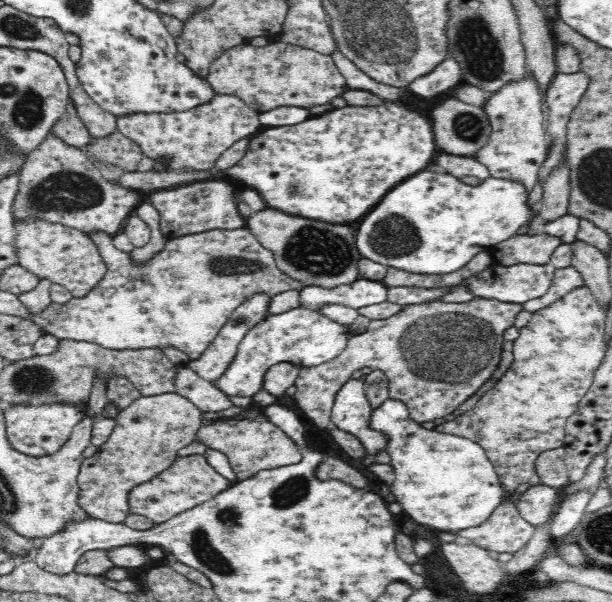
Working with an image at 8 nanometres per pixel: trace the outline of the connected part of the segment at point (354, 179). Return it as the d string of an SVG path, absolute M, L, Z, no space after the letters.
M383 102L380 105L376 106L342 106L341 108L334 108L333 110L322 114L321 116L313 116L308 118L306 121L296 125L287 125L280 127L267 128L259 135L254 136L250 139L249 144L247 145L246 153L244 157L230 169L226 171L217 171L217 169L212 168L208 171L198 171L198 170L172 170L168 169L165 171L155 171L146 169L138 172L124 172L117 180L117 184L120 187L125 187L126 189L134 190L162 190L170 187L177 187L178 185L190 184L193 181L200 182L206 181L206 179L224 179L225 177L234 177L240 179L245 185L245 187L254 188L261 196L266 203L266 207L274 208L284 213L311 219L318 220L321 222L328 223L352 223L352 221L360 221L366 213L370 213L371 209L374 209L375 205L378 205L379 201L382 201L382 197L386 195L391 189L394 189L396 185L406 181L408 177L424 171L434 155L436 155L436 142L434 139L434 132L430 120L422 117L421 114L408 110L402 106L402 104L396 104L395 102Z

